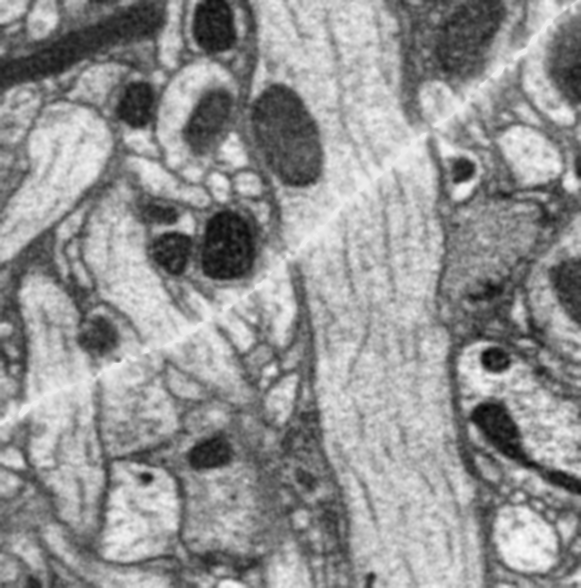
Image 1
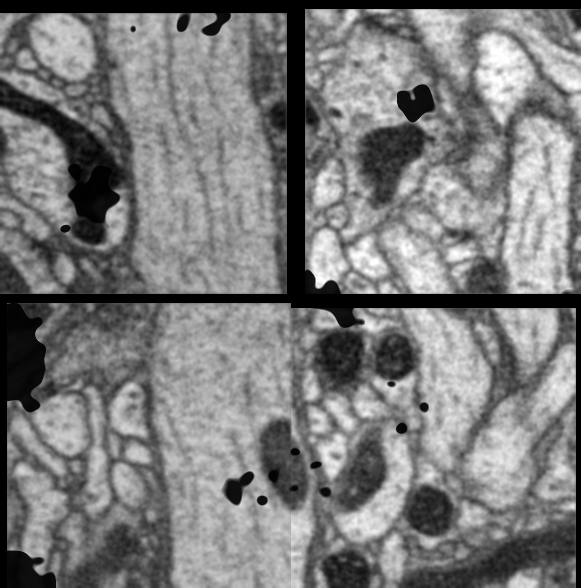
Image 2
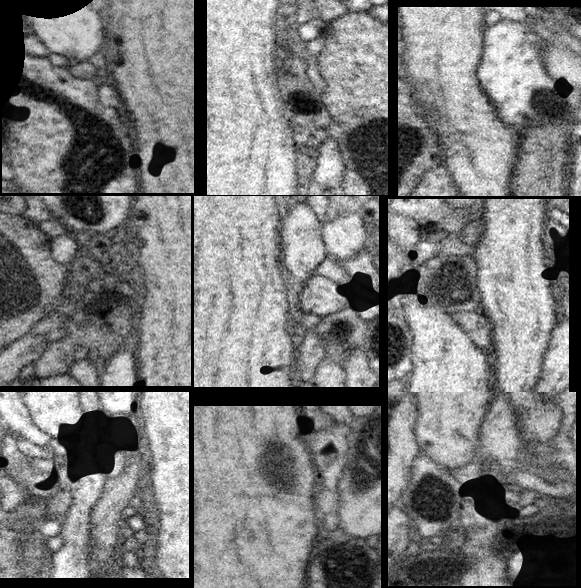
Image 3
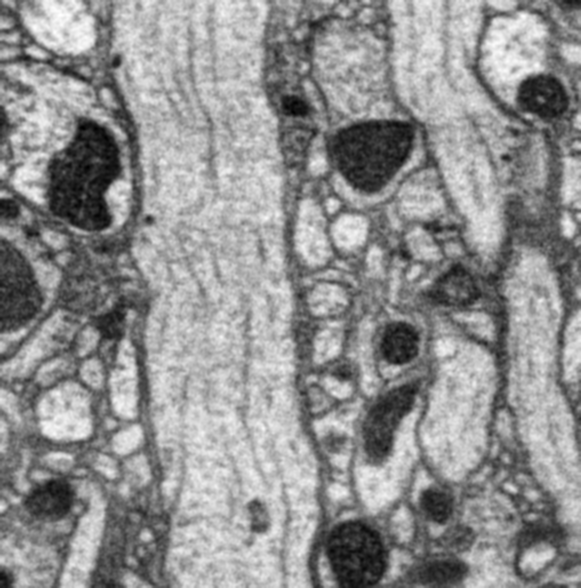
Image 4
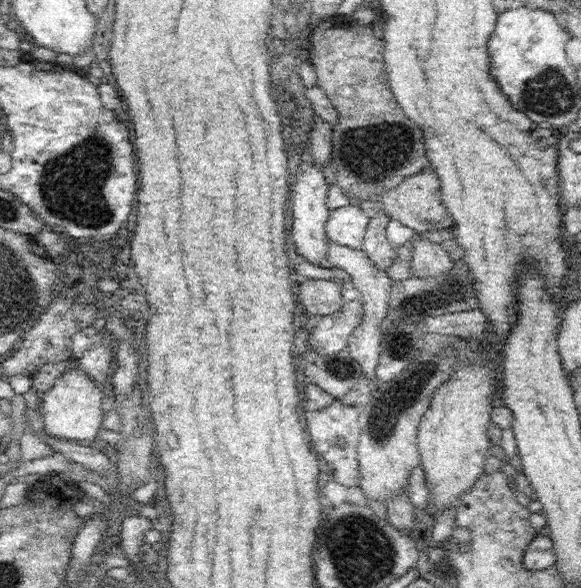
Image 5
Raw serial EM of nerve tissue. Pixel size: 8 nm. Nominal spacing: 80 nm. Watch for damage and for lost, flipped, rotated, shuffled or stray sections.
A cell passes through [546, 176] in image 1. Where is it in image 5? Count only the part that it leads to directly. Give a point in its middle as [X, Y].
[72, 411]

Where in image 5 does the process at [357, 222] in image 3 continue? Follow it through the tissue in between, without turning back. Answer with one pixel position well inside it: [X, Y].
[347, 225]

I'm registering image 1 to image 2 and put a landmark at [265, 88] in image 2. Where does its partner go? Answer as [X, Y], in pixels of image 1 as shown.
[326, 507]

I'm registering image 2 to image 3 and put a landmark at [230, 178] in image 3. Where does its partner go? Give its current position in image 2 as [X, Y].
[213, 193]

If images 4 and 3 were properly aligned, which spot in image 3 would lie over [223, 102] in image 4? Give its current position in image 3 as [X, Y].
[236, 100]

